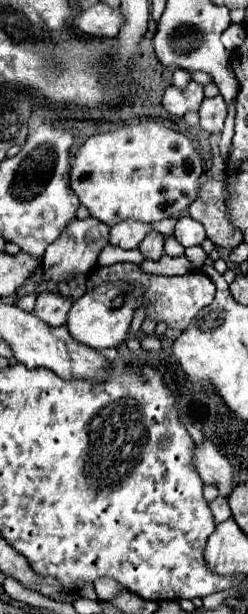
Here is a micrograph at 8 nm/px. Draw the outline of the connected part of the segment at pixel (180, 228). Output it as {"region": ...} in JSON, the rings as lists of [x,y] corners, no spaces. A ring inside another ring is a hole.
{"region":[[[189,215],[177,219],[175,225],[175,239],[183,245],[183,247],[193,247],[193,245],[201,245],[205,239],[205,229],[199,225],[199,221],[191,219]]]}

